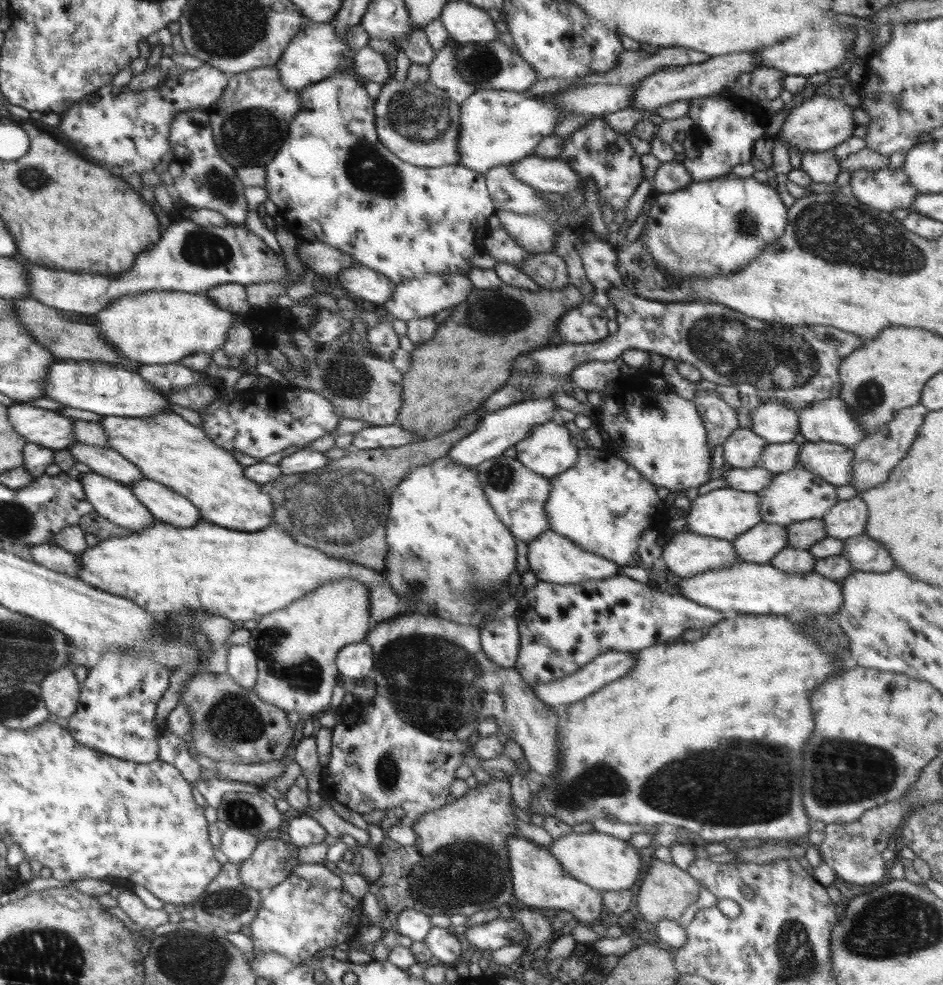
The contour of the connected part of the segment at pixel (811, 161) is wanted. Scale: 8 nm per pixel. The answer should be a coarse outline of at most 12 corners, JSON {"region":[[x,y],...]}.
{"region":[[832,149],[803,153],[800,168],[814,183],[836,183]]}

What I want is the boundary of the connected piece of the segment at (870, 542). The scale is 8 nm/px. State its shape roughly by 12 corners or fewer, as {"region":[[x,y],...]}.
{"region":[[866,534],[845,539],[841,555],[856,571],[896,568],[883,543]]}

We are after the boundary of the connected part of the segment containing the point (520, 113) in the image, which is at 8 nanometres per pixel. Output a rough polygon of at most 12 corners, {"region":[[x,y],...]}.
{"region":[[528,92],[462,104],[460,165],[488,173],[533,155],[567,116]]}

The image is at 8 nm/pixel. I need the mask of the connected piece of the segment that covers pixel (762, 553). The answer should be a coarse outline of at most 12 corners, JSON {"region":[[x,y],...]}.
{"region":[[760,522],[731,543],[744,562],[787,547],[787,525]]}

